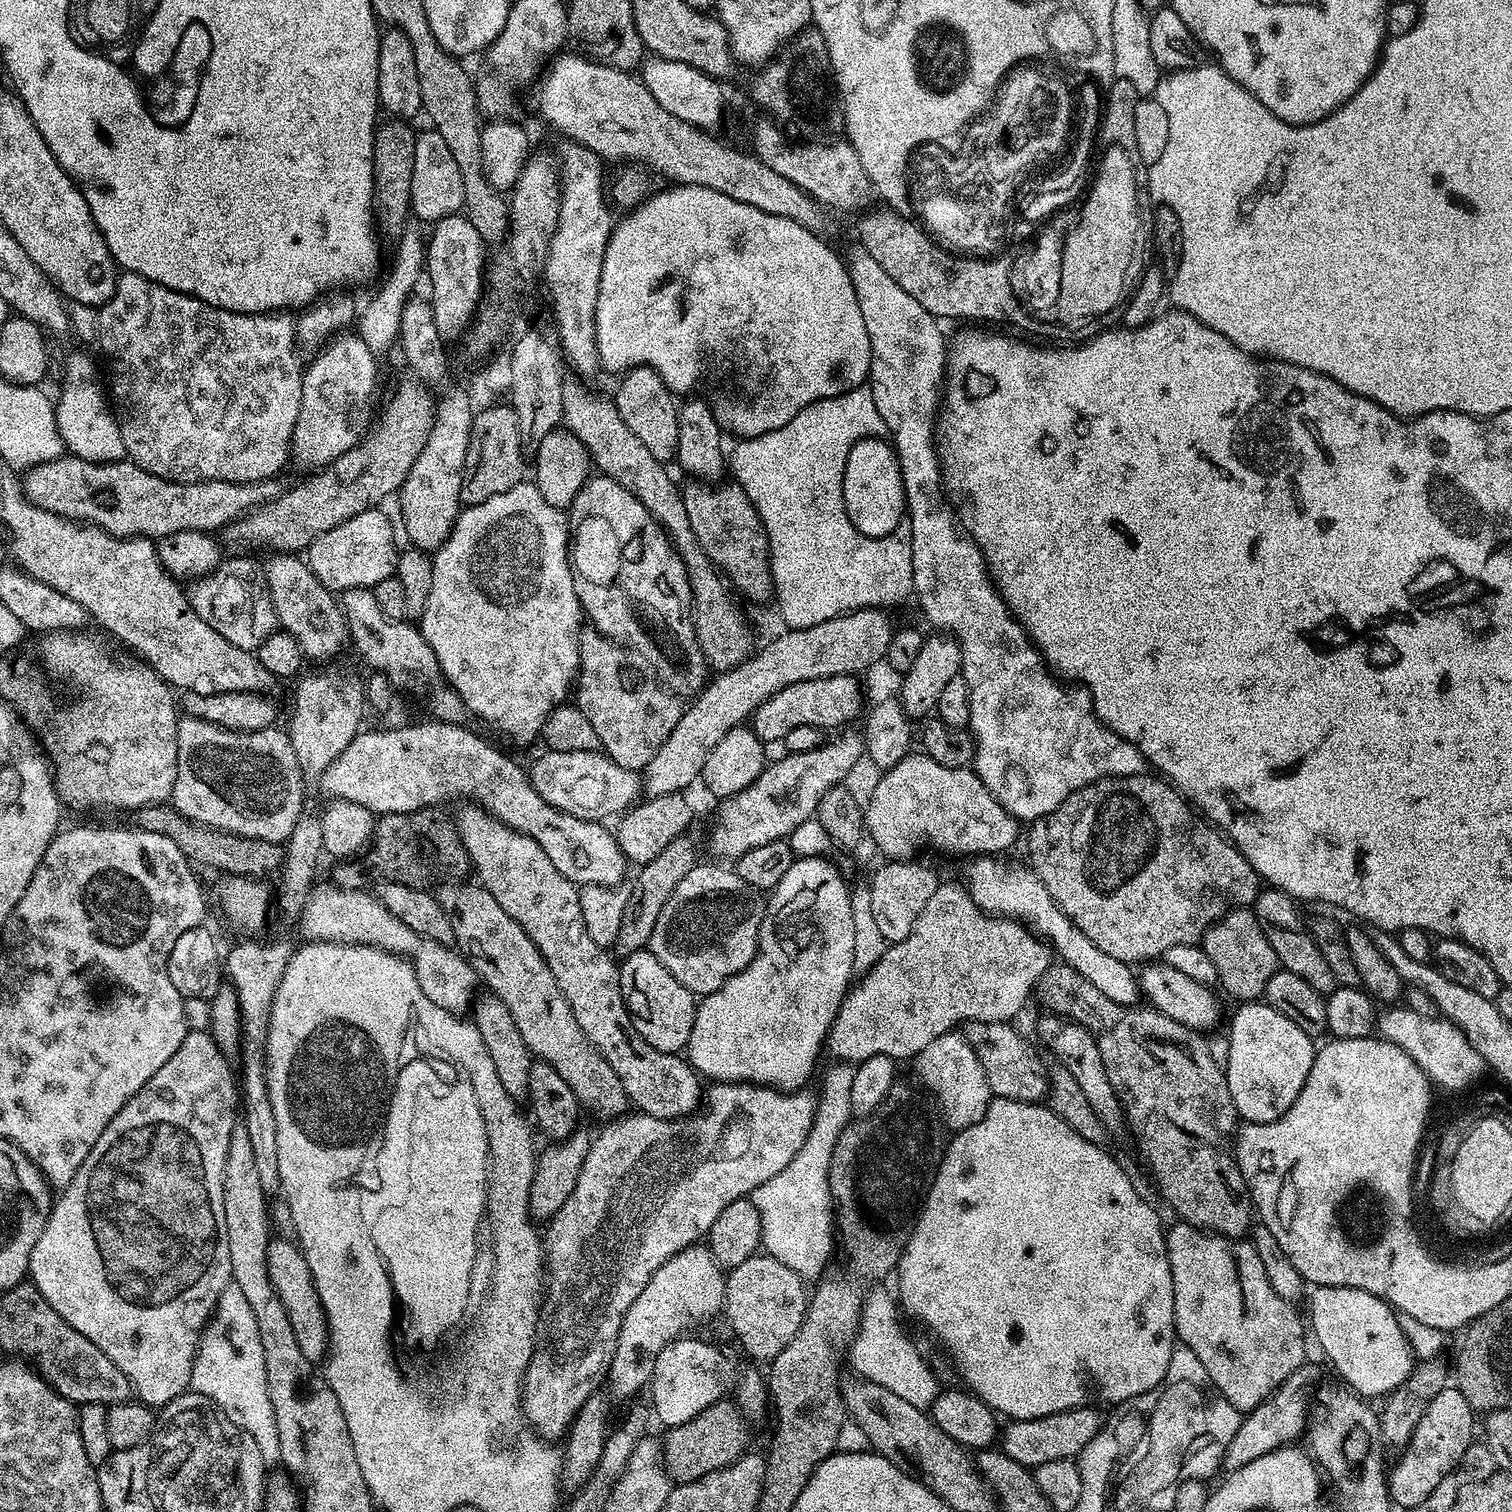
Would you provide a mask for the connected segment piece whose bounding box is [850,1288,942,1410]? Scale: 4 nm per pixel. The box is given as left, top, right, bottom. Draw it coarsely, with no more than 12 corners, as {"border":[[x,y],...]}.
{"border":[[867,1293],[853,1373],[931,1409],[942,1385],[900,1330],[898,1300]]}

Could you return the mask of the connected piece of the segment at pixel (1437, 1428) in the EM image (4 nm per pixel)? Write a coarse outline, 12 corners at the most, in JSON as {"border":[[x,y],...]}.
{"border":[[1454,1386],[1426,1406],[1387,1473],[1411,1510],[1453,1475],[1474,1443],[1472,1408]]}

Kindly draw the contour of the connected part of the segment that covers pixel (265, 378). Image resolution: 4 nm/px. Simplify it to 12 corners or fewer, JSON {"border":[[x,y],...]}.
{"border":[[121,271],[96,336],[124,451],[158,478],[289,463],[287,311]]}

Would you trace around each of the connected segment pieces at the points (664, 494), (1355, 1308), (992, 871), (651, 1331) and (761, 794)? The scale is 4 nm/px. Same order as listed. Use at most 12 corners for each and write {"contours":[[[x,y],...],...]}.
{"contours":[[[565,377],[563,423],[597,471],[665,529],[686,532],[683,493],[615,401]],[[1311,1289],[1310,1332],[1343,1383],[1387,1397],[1414,1367],[1392,1305]],[[992,856],[964,884],[989,915],[1023,922],[1122,1006],[1137,973],[1102,954],[1029,867]],[[700,1242],[654,1270],[618,1330],[617,1401],[668,1343],[721,1315],[725,1269]],[[848,726],[719,801],[713,857],[783,840],[865,759]]]}

